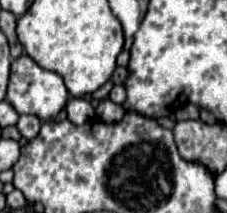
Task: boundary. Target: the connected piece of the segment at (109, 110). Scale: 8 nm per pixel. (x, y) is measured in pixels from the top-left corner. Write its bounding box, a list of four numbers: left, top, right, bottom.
[96,98,126,124]

